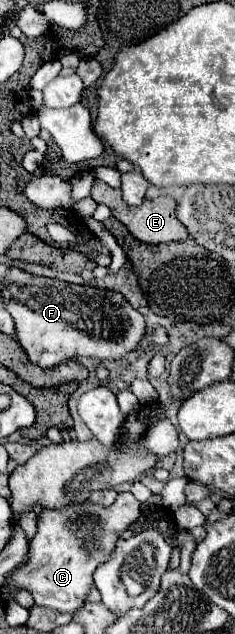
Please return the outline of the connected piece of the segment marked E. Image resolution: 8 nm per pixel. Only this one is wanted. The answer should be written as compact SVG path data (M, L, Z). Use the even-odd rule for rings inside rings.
M94 181L92 185L92 193L90 197L96 203L104 203L112 209L112 215L122 221L128 231L142 243L150 243L150 245L160 245L160 243L172 243L172 241L184 241L190 233L186 231L186 227L180 223L180 219L176 217L176 201L170 197L158 197L152 201L144 201L140 207L130 207L122 201L122 193L120 189L112 189L110 185L106 185L104 181Z

